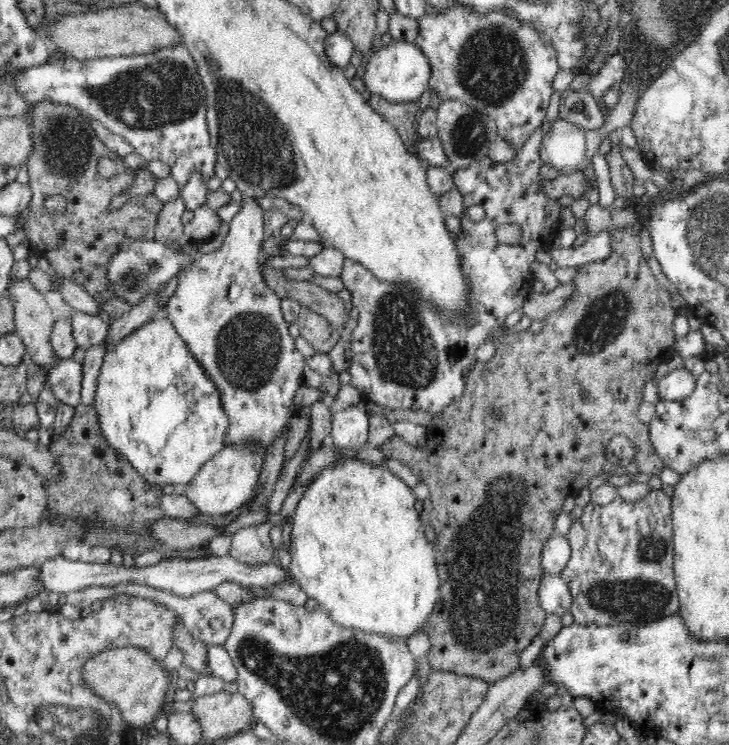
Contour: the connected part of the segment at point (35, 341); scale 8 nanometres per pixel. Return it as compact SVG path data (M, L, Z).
M28 279L18 281L10 280L9 288L6 296L8 296L13 303L15 309L15 332L23 340L25 352L31 358L31 362L35 362L46 371L46 378L51 372L52 366L56 364L57 359L50 343L50 332L54 327L54 316L52 316L51 309L43 298L43 294L37 292Z

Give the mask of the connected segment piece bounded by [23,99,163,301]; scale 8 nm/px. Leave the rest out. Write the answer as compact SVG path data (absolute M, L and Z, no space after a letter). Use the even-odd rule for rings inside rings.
M44 99L36 102L24 117L28 117L29 128L32 129L32 154L28 154L26 160L32 198L23 228L31 249L52 265L60 279L78 284L99 301L112 298L109 280L105 275L106 262L119 250L119 245L128 245L132 238L154 238L156 218L163 205L158 204L156 196L136 196L140 197L136 202L140 206L144 204L144 220L142 208L130 208L130 204L120 208L107 206L118 192L108 192L114 180L100 176L100 158L112 159L117 164L117 173L113 177L118 178L116 184L120 190L132 182L134 172L126 168L123 157L117 151L109 149L96 136L90 117L75 106ZM54 194L62 194L66 198L66 212L52 214L44 207L44 200Z

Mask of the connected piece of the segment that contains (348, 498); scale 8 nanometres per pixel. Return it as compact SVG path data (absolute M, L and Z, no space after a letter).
M354 458L340 466L328 465L307 486L293 516L288 569L309 598L316 600L319 608L326 610L340 626L408 639L424 627L432 614L438 600L440 579L436 555L424 535L425 524L416 510L416 501L412 489L395 472Z

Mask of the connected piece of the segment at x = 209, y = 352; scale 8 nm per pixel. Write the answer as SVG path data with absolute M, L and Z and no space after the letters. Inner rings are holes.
M252 196L242 198L242 208L230 220L228 236L222 247L203 258L196 257L192 268L179 280L174 296L168 300L165 314L184 339L188 350L207 372L208 379L212 379L212 383L222 392L223 409L229 418L227 434L223 438L225 446L254 438L259 441L263 450L268 451L296 412L293 405L294 394L304 384L306 361L296 348L296 339L288 333L289 324L282 314L281 299L269 289L259 269L261 244L265 242L267 231L263 217L265 212L258 207L255 199ZM232 284L240 286L240 296L234 302L230 302L228 298Z

